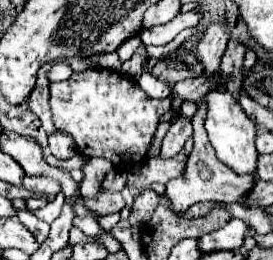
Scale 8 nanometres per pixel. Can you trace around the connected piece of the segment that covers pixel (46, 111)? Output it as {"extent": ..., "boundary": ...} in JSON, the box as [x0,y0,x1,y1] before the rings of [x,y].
{"extent":[28,62,56,135],"boundary":[[[56,62],[44,63],[38,71],[38,81],[36,81],[36,87],[28,99],[28,105],[30,109],[38,115],[38,119],[42,121],[42,127],[46,129],[46,133],[50,135],[54,131],[54,123],[52,123],[52,117],[50,117],[50,79],[48,79],[48,71],[50,67]]]}

